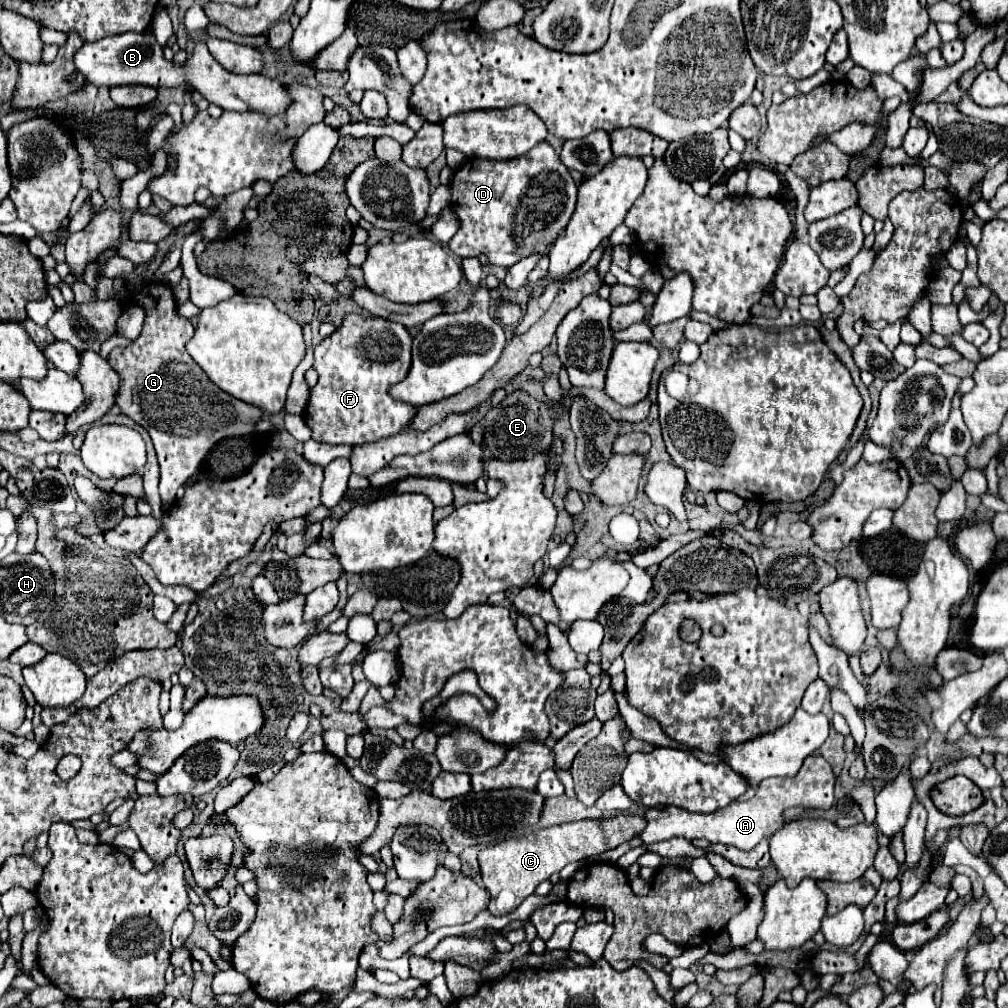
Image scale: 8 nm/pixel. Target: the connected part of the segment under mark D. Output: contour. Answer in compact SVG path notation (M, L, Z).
M542 141L526 155L508 161L468 159L462 167L454 171L454 177L450 181L450 191L452 191L450 207L452 211L456 211L460 219L460 229L448 243L448 247L460 257L476 257L484 253L492 265L510 267L526 255L542 253L560 235L560 231L564 231L576 207L578 187L568 167L560 163L560 157L556 155L554 147Z

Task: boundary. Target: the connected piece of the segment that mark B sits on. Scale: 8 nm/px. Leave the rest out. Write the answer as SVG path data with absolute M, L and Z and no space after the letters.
M152 31L148 33L122 33L104 37L96 43L84 45L82 51L74 55L76 69L86 75L90 83L116 87L116 85L148 85L148 87L178 87L178 85L190 85L194 87L204 99L210 103L220 105L226 111L260 111L266 115L282 113L290 99L286 95L286 89L280 81L268 79L260 73L256 75L232 75L230 71L224 71L224 67L218 65L216 59L212 59L208 47L204 41L194 43L192 55L184 63L166 61L162 47L158 45Z

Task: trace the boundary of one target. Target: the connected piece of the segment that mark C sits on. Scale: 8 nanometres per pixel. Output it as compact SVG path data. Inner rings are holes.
M616 815L610 819L584 819L574 823L564 823L548 829L538 829L528 835L506 839L498 845L486 847L478 853L480 873L484 887L490 891L490 913L492 915L506 915L514 911L528 895L534 893L534 889L550 879L552 873L564 869L568 863L578 861L582 857L594 857L608 849L618 847L620 843L630 841L632 837L640 835L646 827L644 817L636 815Z

